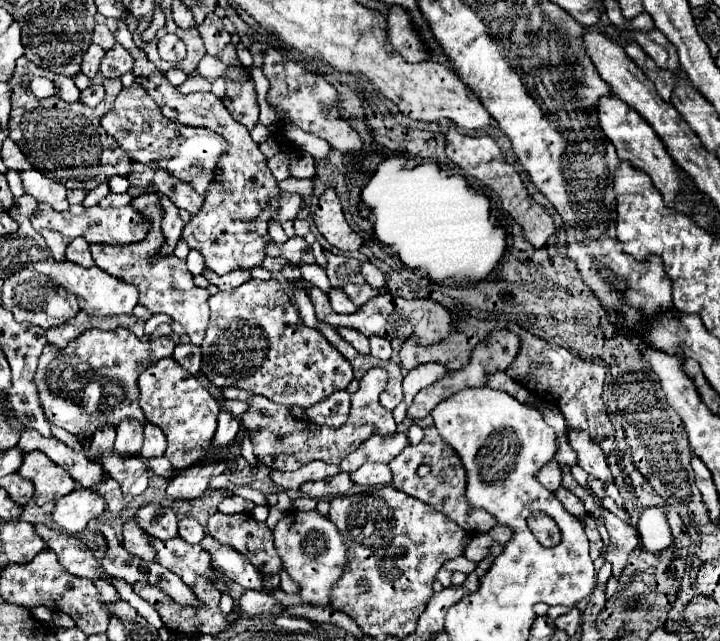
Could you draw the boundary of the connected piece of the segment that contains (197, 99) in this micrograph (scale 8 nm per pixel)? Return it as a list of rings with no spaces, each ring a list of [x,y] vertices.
[[[107,18],[105,24],[113,32],[115,40],[123,44],[135,58],[135,66],[133,66],[135,82],[147,88],[147,94],[157,102],[163,116],[185,126],[209,128],[219,136],[223,136],[227,142],[227,150],[219,158],[215,178],[203,198],[203,208],[199,210],[199,214],[193,214],[191,220],[183,226],[181,240],[185,240],[189,248],[199,250],[203,254],[205,266],[217,274],[227,274],[235,268],[261,266],[263,258],[267,256],[265,248],[271,242],[271,236],[267,232],[267,222],[295,220],[301,206],[301,196],[287,194],[277,188],[277,182],[267,166],[267,160],[261,154],[259,146],[251,140],[249,130],[231,118],[227,108],[223,108],[223,102],[213,92],[193,92],[193,96],[183,96],[165,78],[165,74],[159,72],[155,64],[147,60],[145,52],[135,46],[131,32],[127,30],[123,20]]]

